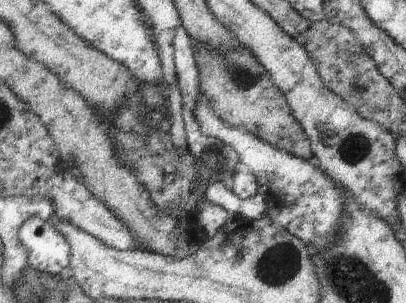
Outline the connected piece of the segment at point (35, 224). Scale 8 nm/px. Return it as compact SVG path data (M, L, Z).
M40 217L26 220L19 230L19 239L28 249L28 267L59 275L71 261L71 248L66 237L50 222Z

